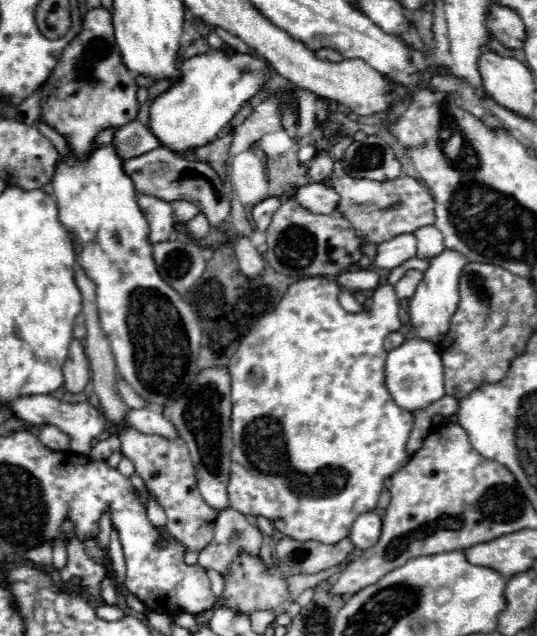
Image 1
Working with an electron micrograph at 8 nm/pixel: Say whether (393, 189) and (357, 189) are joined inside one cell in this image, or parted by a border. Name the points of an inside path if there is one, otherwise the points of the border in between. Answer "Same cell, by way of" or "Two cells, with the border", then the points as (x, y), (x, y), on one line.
Same cell, by way of (375, 190)

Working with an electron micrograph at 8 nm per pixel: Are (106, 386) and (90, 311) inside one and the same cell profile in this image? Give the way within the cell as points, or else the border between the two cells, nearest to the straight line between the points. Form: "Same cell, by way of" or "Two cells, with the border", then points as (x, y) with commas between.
Same cell, by way of (96, 349)

